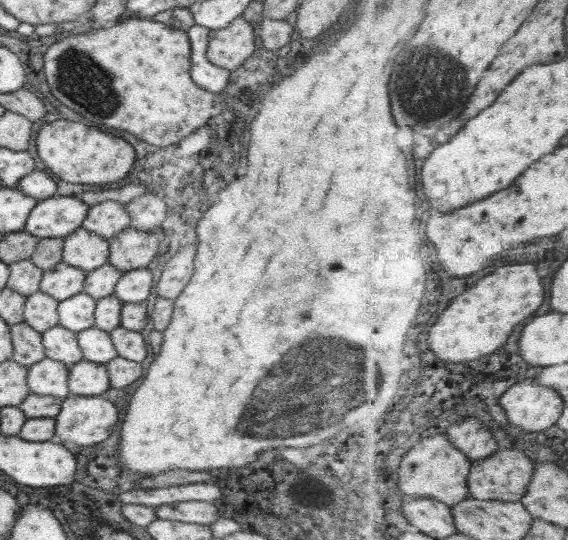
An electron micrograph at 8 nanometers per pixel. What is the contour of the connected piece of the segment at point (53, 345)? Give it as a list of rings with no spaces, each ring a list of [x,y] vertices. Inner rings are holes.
[[[59,324],[41,333],[45,357],[71,366],[83,359],[75,332]]]

